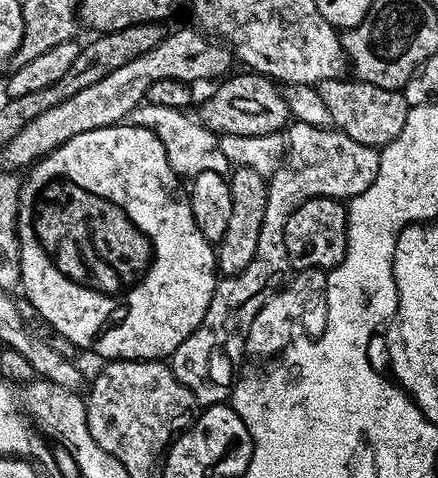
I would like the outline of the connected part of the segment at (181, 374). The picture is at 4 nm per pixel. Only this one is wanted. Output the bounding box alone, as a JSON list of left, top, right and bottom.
[169,121,379,407]

